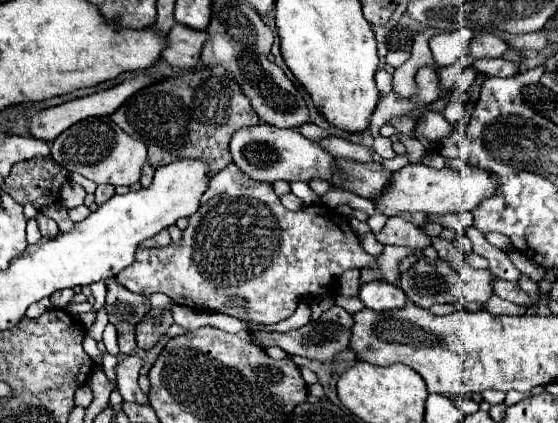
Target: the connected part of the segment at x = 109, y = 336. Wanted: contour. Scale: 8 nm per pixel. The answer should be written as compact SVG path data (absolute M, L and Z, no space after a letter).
M108 324L106 326L106 330L104 330L104 336L102 336L102 342L104 342L104 346L106 346L106 350L110 352L110 354L114 354L114 356L118 356L118 344L116 344L116 328L112 326L112 324Z

